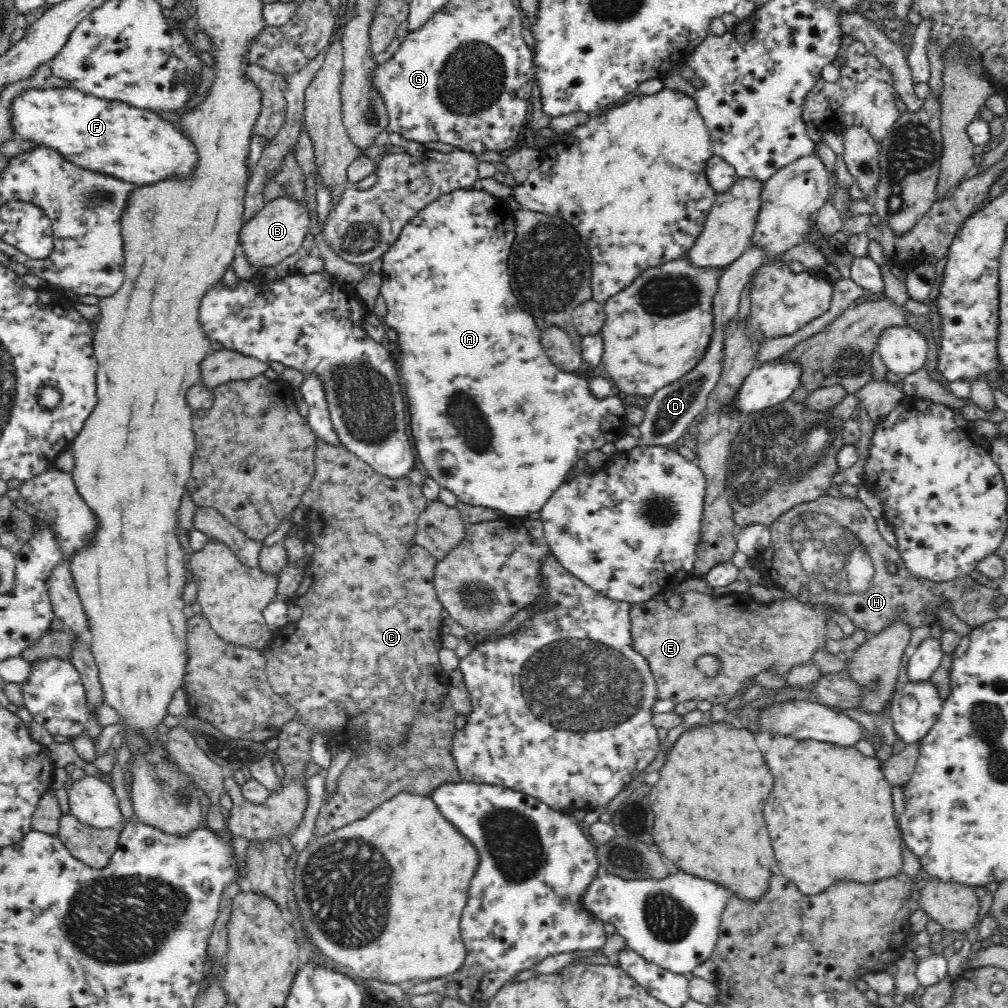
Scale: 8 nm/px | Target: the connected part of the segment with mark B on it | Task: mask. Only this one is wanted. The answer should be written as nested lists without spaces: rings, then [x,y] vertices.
[[[288,196],[273,198],[265,201],[262,210],[244,222],[239,231],[239,244],[244,249],[246,260],[252,266],[258,269],[275,266],[298,251],[304,238],[310,234],[310,226],[312,226],[312,218],[306,204]]]

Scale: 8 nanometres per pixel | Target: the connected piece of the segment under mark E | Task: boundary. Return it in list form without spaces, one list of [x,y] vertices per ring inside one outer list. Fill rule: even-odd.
[[[688,590],[688,592],[678,592],[677,595],[682,598],[682,606],[678,610],[673,610],[666,602],[652,599],[648,602],[634,603],[633,610],[629,613],[633,648],[649,660],[658,687],[657,698],[670,699],[674,704],[688,699],[708,700],[714,705],[726,704],[730,698],[738,694],[738,690],[746,691],[752,684],[752,678],[756,678],[760,672],[770,667],[786,679],[786,673],[792,666],[814,660],[814,654],[823,649],[826,622],[831,620],[828,612],[843,614],[846,612],[841,606],[829,602],[822,604],[824,608],[808,606],[796,599],[760,604],[744,593],[732,593],[714,598],[708,594]],[[705,655],[712,655],[720,661],[721,667],[711,677],[701,676],[696,668],[697,660]]]

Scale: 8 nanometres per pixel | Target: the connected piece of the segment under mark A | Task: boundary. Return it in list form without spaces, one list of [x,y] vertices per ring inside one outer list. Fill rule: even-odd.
[[[456,189],[441,195],[436,201],[422,209],[401,230],[397,242],[382,256],[381,294],[386,302],[387,312],[383,322],[393,335],[400,352],[399,364],[404,389],[408,398],[411,414],[410,426],[414,436],[414,446],[418,448],[420,462],[426,468],[428,476],[441,488],[456,494],[459,503],[472,506],[485,506],[504,511],[506,515],[525,518],[528,514],[539,512],[547,498],[566,480],[566,474],[574,464],[582,460],[591,450],[599,449],[606,442],[616,442],[623,436],[626,411],[622,401],[616,397],[595,397],[589,389],[589,380],[581,378],[577,372],[561,371],[546,356],[540,342],[541,330],[535,325],[534,316],[521,309],[516,295],[510,288],[508,258],[514,244],[514,211],[506,199],[498,198],[486,191],[475,189]],[[442,456],[454,460],[454,468],[446,468]]]

